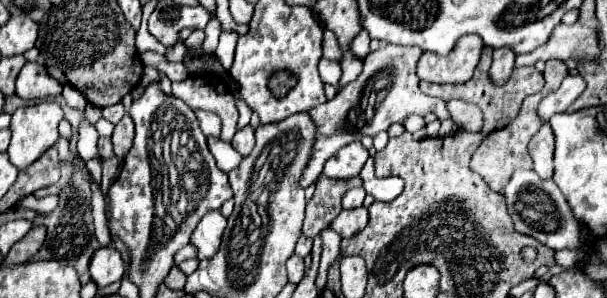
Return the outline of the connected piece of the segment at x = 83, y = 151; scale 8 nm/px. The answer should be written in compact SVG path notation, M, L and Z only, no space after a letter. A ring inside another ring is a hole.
M82 117L80 135L78 135L78 153L80 153L82 157L86 157L86 159L90 159L90 157L98 157L96 141L98 141L98 133L96 133L96 129Z

